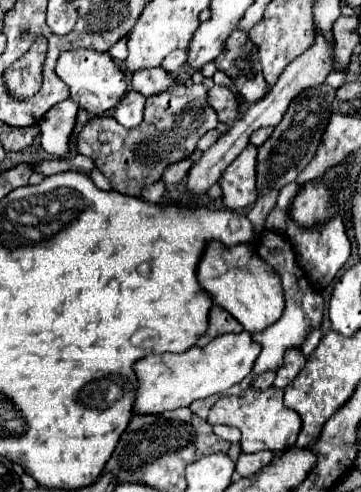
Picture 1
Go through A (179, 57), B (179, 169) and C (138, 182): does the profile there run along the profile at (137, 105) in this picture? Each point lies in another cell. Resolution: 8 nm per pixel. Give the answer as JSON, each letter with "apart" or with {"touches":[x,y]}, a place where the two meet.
{"A":"apart","B":"apart","C":{"touches":[134,126]}}

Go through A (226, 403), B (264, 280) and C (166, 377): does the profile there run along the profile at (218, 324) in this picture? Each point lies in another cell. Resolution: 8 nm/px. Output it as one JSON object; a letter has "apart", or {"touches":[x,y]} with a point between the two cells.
{"A":"apart","B":{"touches":[231,314]},"C":{"touches":[217,336]}}

